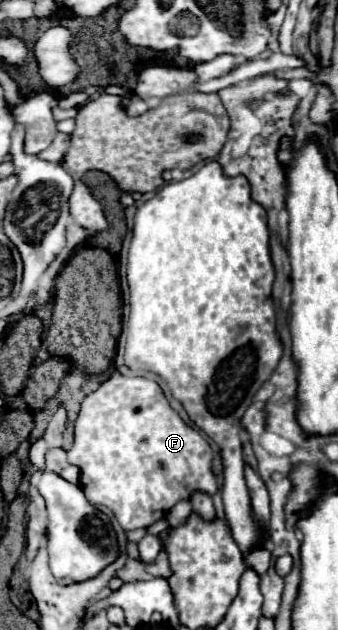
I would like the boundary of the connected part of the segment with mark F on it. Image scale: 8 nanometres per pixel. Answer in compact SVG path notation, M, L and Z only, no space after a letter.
M115 372L95 392L91 392L83 400L79 418L75 420L75 442L67 452L67 458L71 464L81 468L79 482L87 500L91 504L107 506L123 530L149 528L165 518L179 500L191 500L195 492L205 492L209 496L217 492L217 480L211 472L211 446L171 410L159 384L147 378L121 376Z

